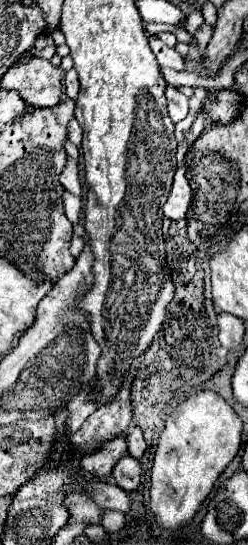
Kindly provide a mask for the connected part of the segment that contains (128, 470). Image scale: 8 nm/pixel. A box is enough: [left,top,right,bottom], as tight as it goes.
[112,455,142,493]

